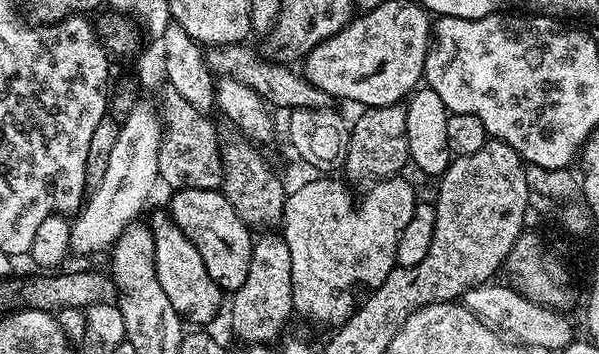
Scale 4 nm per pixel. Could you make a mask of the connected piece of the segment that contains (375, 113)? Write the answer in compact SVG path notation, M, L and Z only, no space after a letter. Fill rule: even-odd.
M394 103L384 107L368 107L362 114L363 116L349 127L351 136L345 164L348 175L346 178L352 184L355 182L370 185L378 183L380 179L398 176L402 172L399 170L405 165L408 166L411 157L405 129L406 106L403 103Z

